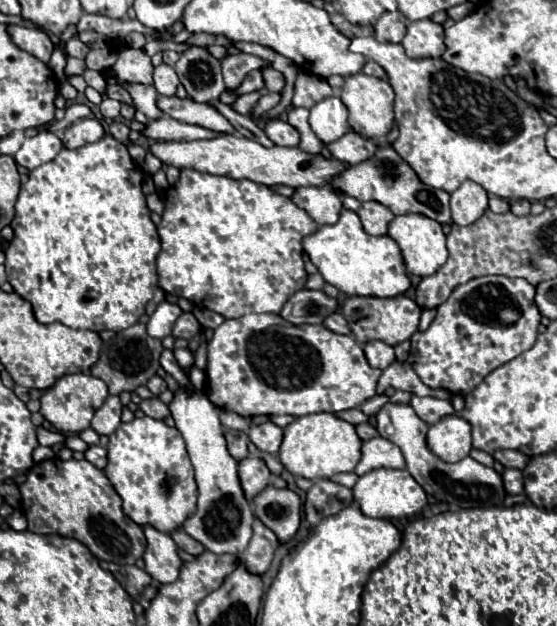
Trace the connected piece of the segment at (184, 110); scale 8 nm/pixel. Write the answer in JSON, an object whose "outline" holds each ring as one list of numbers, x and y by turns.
{"outline":[[159,96,157,98,157,108,179,120,179,122,185,122,185,124,197,124,197,126,203,126,203,128,209,128,217,134,233,134,235,128,231,126,231,122,221,116,211,104,197,104,197,102,191,102,191,98,185,98,185,100,179,100,177,96]]}

